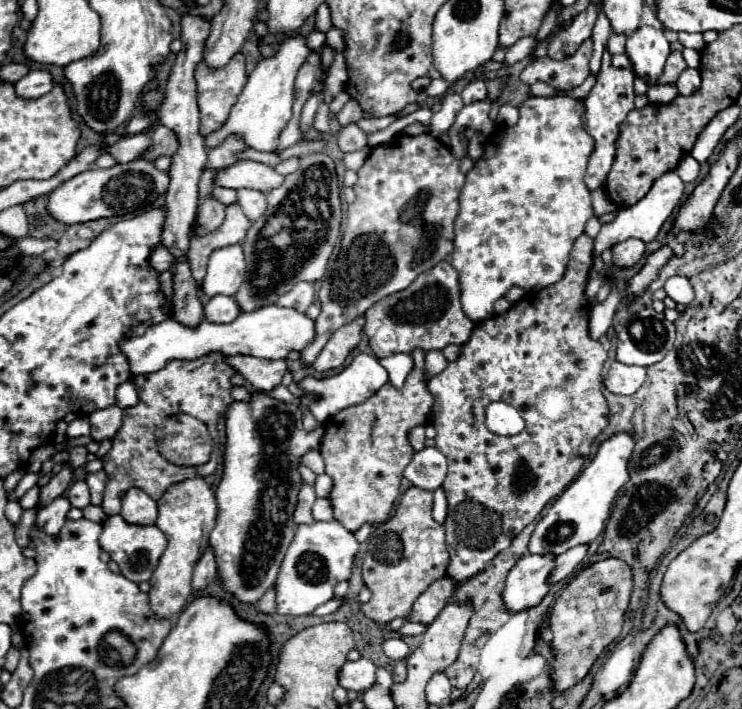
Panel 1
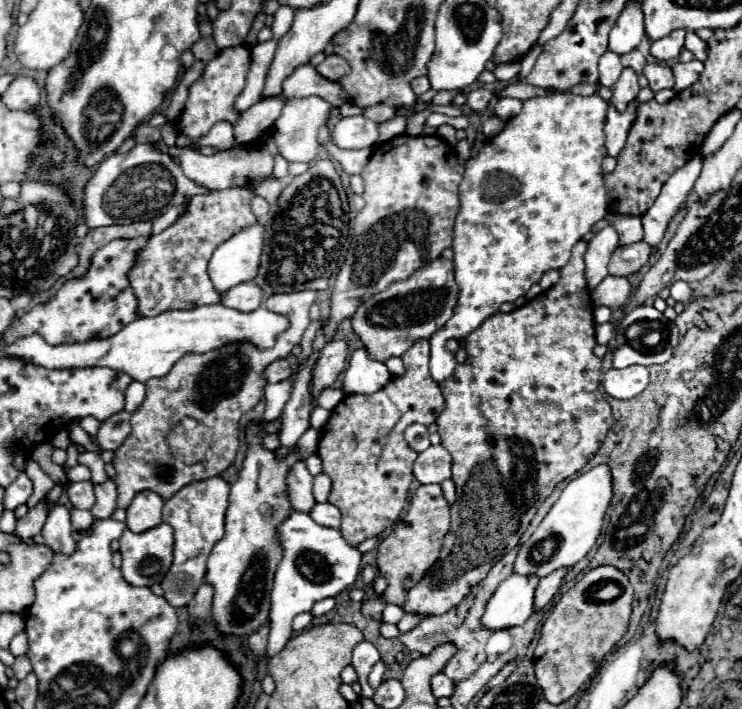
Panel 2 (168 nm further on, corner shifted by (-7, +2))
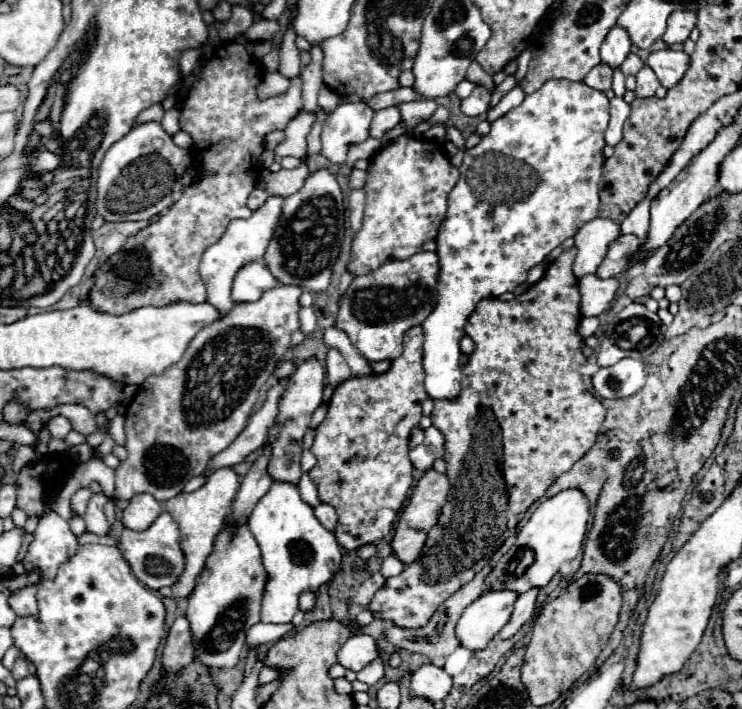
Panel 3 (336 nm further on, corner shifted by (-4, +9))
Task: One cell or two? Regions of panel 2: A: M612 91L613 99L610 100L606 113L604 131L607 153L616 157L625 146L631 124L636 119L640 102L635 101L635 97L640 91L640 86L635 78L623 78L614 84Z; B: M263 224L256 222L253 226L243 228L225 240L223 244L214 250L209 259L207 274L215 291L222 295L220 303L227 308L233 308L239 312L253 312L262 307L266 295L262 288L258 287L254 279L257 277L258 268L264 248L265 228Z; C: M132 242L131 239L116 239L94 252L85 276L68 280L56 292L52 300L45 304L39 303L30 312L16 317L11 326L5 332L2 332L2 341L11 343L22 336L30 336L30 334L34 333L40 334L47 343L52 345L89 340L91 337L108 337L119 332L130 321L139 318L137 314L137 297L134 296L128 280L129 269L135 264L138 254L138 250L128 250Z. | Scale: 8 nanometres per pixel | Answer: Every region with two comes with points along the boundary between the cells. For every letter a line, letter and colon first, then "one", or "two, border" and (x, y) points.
A: two, border (634, 99), (622, 112), (610, 105)
B: two, border (253, 281), (241, 282), (231, 287), (222, 295)
C: one

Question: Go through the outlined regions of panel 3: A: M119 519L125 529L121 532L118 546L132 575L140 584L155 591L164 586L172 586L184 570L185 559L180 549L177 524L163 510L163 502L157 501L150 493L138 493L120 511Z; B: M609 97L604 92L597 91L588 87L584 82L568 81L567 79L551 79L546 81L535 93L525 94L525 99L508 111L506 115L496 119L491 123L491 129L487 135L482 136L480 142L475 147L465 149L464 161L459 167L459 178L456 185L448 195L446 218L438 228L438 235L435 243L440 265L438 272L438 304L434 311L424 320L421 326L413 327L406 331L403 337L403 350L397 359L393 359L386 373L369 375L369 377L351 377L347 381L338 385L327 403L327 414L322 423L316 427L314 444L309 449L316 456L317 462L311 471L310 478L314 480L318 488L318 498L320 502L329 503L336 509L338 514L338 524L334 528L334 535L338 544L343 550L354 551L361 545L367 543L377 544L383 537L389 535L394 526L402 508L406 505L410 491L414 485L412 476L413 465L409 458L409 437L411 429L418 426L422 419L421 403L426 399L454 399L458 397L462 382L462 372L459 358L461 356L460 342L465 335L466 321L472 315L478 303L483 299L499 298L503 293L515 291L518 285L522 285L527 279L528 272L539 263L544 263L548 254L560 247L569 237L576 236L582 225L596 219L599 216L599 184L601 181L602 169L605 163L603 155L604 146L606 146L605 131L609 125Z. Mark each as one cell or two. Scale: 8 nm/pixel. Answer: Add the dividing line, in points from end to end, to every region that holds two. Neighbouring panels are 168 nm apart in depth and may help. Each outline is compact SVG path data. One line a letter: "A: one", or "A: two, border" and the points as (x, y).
A: two, border (164, 511), (142, 530), (125, 528)
B: two, border (421, 326), (423, 335), (423, 384), (425, 392), (429, 397)

